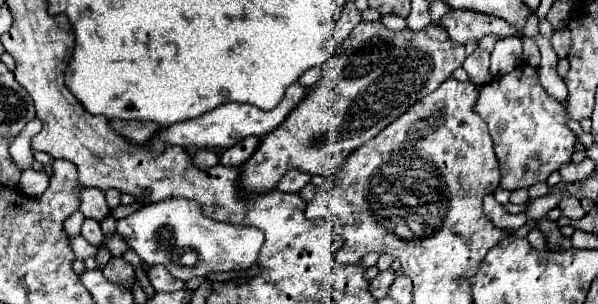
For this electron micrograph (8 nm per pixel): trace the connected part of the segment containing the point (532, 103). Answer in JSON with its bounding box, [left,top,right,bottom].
[475,66,577,190]

